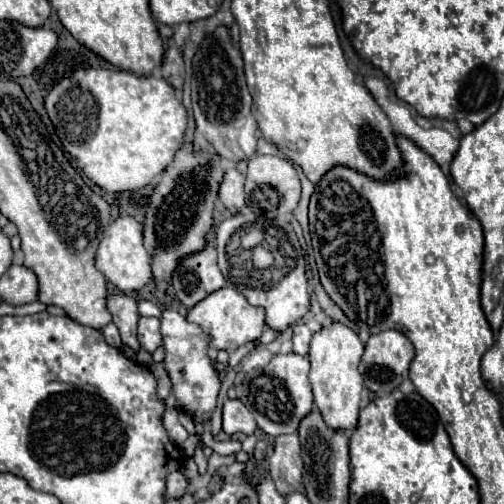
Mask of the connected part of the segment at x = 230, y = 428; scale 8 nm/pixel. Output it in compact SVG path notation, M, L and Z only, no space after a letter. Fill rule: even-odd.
M227 399L223 405L223 431L227 435L245 433L251 435L257 429L257 423L251 411L239 399Z

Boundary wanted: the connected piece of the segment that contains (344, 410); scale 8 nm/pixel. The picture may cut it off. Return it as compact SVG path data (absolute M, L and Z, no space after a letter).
M333 321L331 325L323 327L311 339L309 381L313 387L315 407L321 411L323 419L333 429L341 427L345 431L351 431L357 427L359 401L361 401L361 391L363 391L363 379L359 373L361 351L363 351L363 343L359 335L339 321Z

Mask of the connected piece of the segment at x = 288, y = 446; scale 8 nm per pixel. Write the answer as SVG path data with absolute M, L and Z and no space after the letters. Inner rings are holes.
M295 433L277 435L273 439L273 455L269 457L269 473L277 491L287 495L289 491L303 491L301 487L301 445Z

